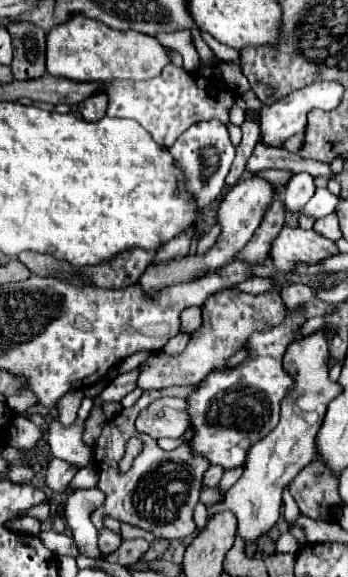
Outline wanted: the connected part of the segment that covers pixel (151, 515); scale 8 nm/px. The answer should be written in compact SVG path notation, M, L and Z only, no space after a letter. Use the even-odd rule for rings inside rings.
M195 385L187 387L169 387L161 391L145 391L139 401L123 409L115 421L105 423L103 433L93 447L95 451L95 465L99 467L99 483L97 487L105 493L103 507L95 509L91 515L91 521L97 529L103 527L103 517L115 517L117 521L125 521L131 525L139 525L145 531L151 531L157 539L185 539L195 531L193 521L193 509L199 503L199 493L203 489L203 475L209 469L209 461L205 457L193 455L189 447L181 447L175 451L163 451L153 437L141 435L143 439L143 451L133 461L133 467L125 473L117 473L117 461L123 457L125 441L135 435L135 417L141 409L145 409L151 401L167 395L167 397L187 397L195 391Z

